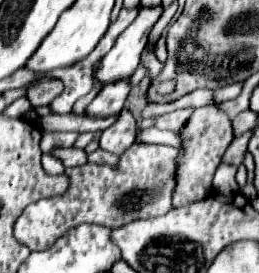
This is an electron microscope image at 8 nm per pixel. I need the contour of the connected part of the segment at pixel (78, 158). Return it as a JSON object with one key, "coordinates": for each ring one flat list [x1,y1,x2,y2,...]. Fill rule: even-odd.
{"coordinates":[[66,148,66,150,56,150,54,154,62,160,65,168,72,168,72,166,78,166,78,164,87,162,87,154,82,149]]}

